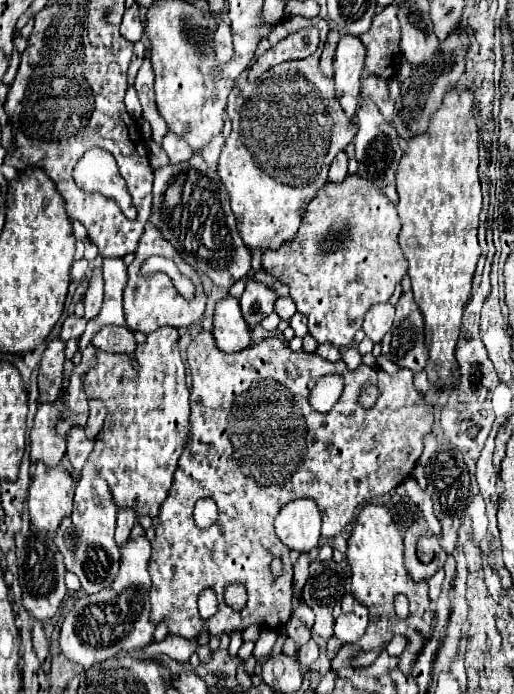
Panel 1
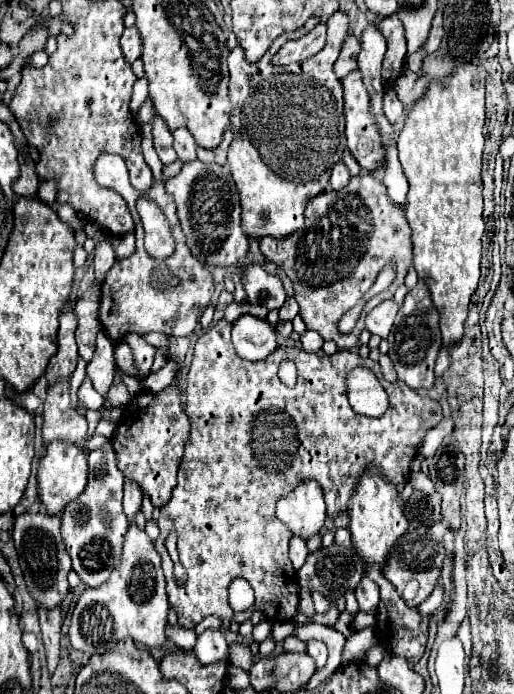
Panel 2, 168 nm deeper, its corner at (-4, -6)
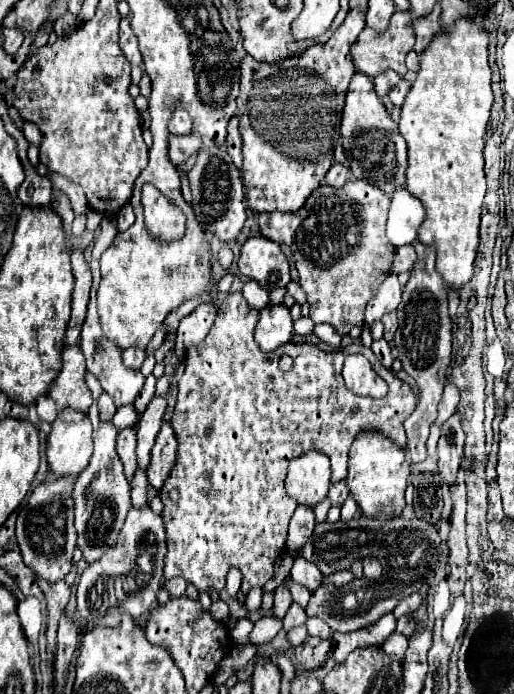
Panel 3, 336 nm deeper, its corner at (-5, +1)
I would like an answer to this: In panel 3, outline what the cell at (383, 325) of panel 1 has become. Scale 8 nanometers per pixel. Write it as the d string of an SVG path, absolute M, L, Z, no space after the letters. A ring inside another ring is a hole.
M390 275L366 307L366 313L364 313L366 325L372 325L374 321L380 321L382 315L394 311L400 303L400 297L402 297L402 287L398 283L398 277Z

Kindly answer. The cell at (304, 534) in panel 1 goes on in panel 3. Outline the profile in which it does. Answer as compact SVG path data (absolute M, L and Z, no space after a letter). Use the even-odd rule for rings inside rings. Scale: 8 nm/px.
M308 451L290 463L286 475L286 491L294 501L298 501L298 505L318 505L328 497L328 487L330 461L324 453Z

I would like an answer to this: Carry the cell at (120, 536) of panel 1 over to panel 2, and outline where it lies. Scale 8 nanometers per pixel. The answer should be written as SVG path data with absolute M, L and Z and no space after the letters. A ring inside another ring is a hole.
M125 480L125 494L123 494L123 508L129 522L135 520L135 514L141 510L141 488L139 484Z

